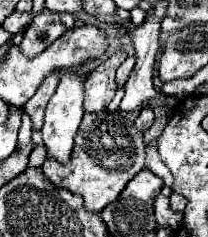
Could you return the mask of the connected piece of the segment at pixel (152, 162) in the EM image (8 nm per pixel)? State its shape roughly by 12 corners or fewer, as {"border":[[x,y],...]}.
{"border":[[157,143],[147,147],[147,165],[167,187],[173,185],[171,171],[157,153]]}

